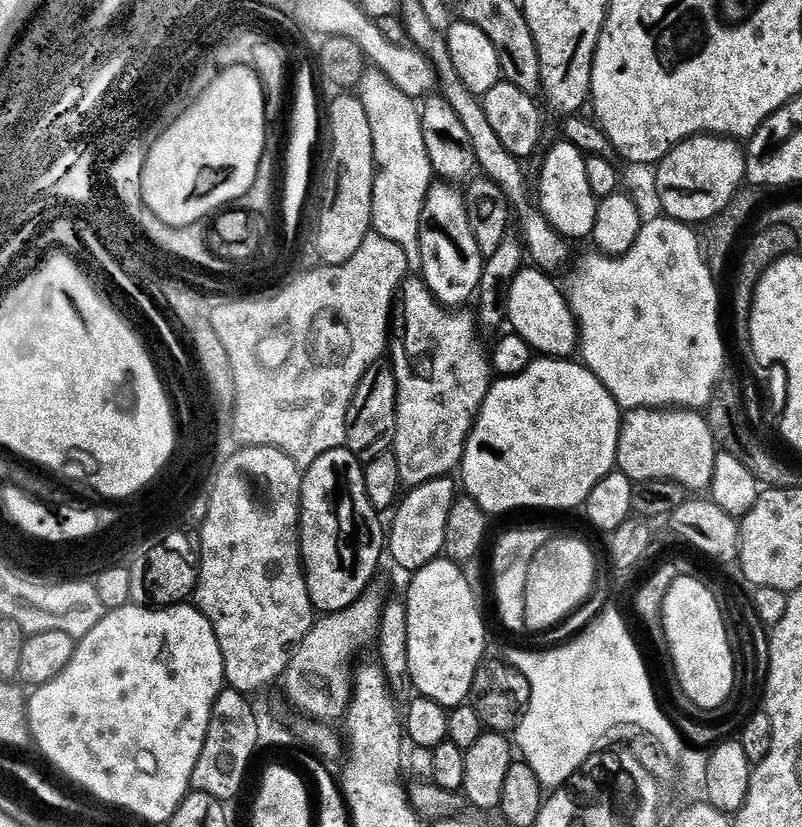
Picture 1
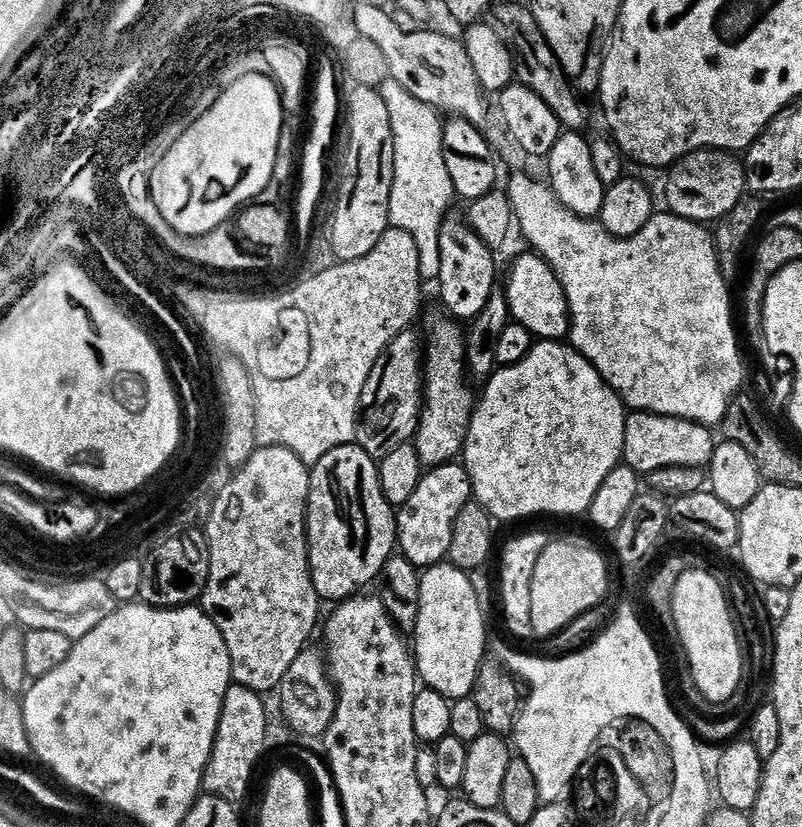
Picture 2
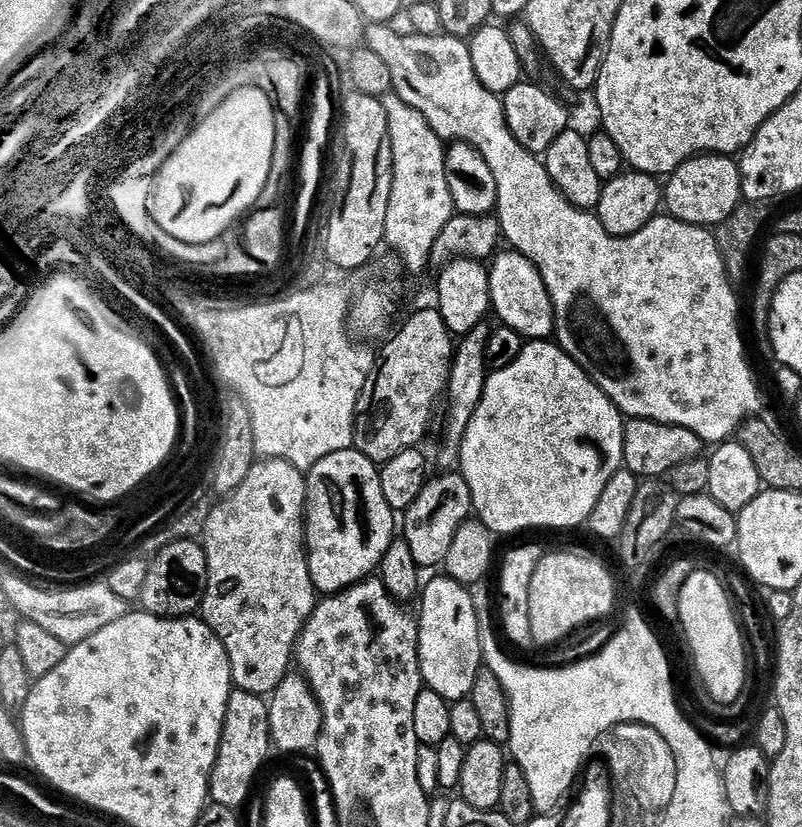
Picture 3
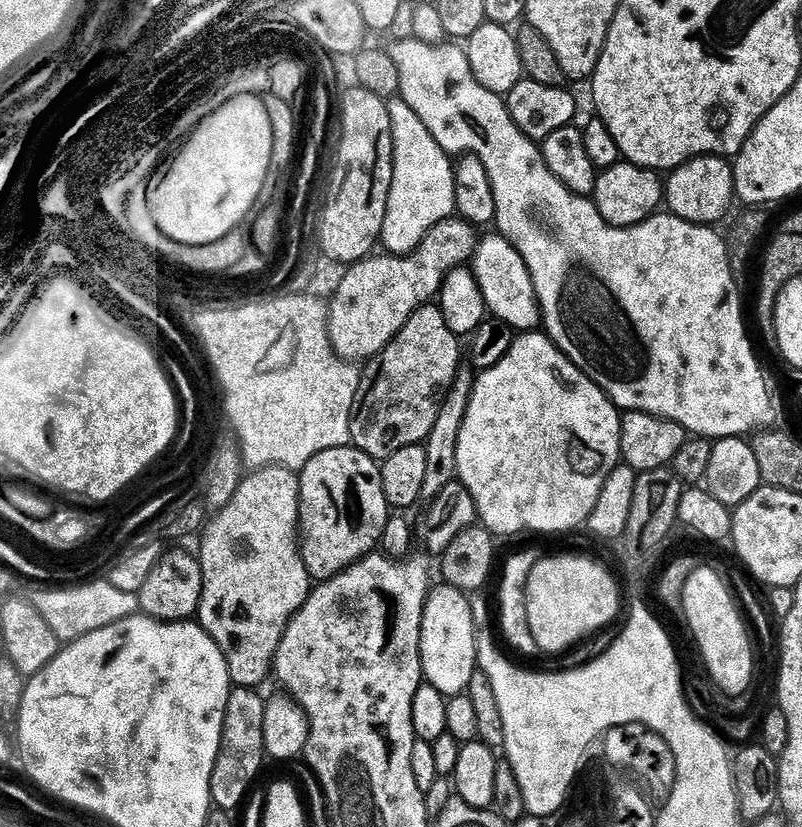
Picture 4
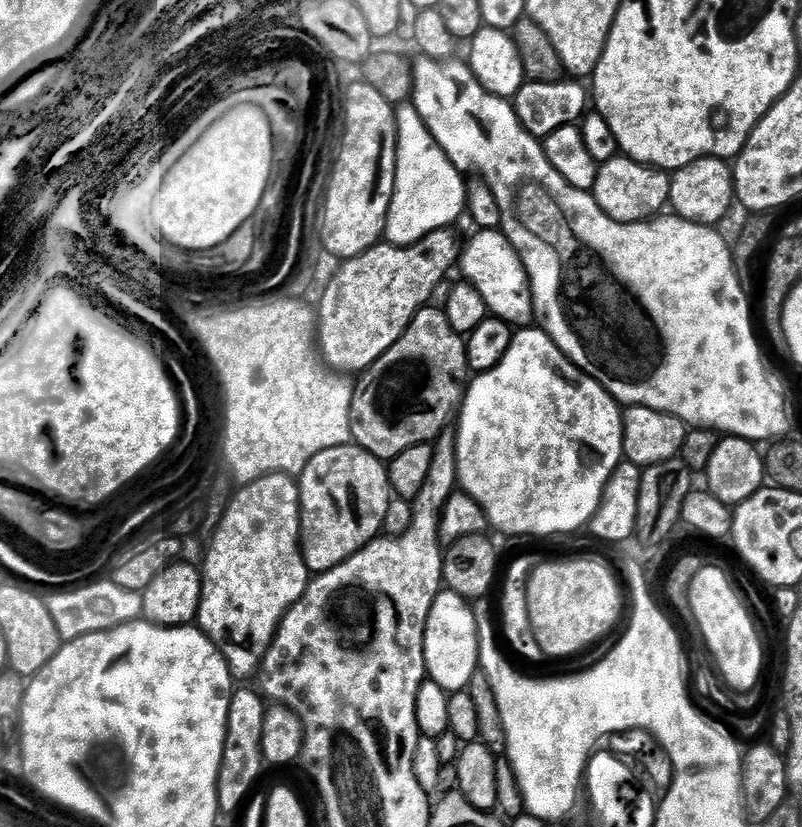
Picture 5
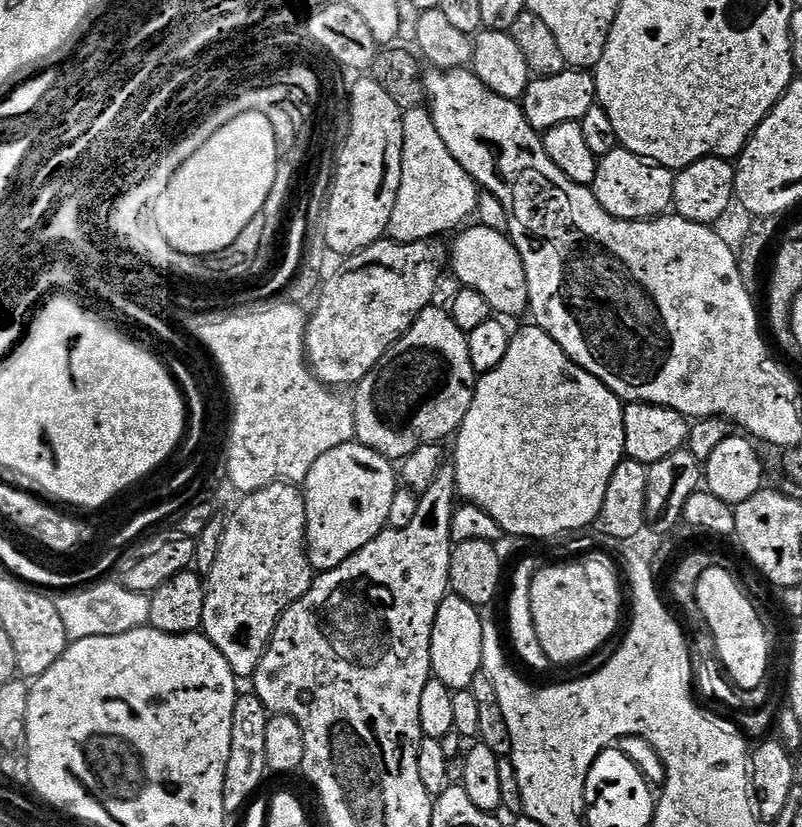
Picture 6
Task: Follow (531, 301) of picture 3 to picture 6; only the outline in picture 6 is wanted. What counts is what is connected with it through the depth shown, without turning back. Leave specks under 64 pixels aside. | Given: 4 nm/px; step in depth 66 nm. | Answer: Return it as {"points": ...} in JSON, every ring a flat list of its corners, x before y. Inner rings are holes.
{"points":[[483,226,475,227,465,227,459,233,461,236,456,240,456,248,454,244,454,255,450,260,450,268,456,271,457,278,461,280,459,283,463,287,472,288,488,299,493,313,504,318,520,316,523,312,525,315,530,308,528,279,524,273,524,263,518,250,505,233,495,232]]}

